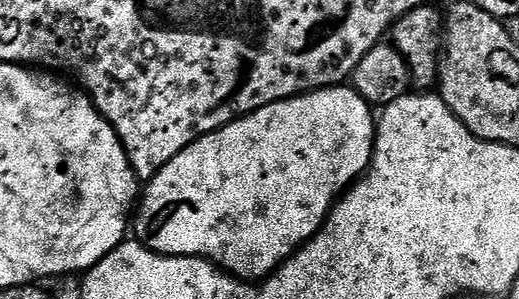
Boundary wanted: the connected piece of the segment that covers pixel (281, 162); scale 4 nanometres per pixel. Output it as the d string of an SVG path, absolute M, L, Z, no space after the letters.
M353 86L337 88L317 88L315 92L306 92L302 96L293 96L287 100L277 100L247 116L239 116L231 124L225 124L215 132L199 135L176 158L172 158L145 185L140 196L140 207L136 212L137 239L161 256L200 256L218 265L231 276L247 282L261 282L271 276L282 263L293 256L303 244L313 240L326 225L331 208L338 203L343 192L366 174L370 159L374 157L374 138L376 135L376 116L372 105Z

